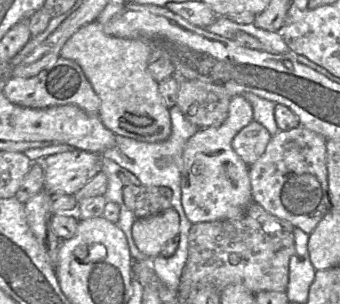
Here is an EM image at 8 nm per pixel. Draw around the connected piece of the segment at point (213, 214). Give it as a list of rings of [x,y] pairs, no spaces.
[[[240,94],[231,99],[228,116],[220,126],[199,129],[186,142],[181,158],[181,202],[192,224],[238,218],[254,201],[250,167],[232,148],[235,135],[252,120],[252,105]]]

